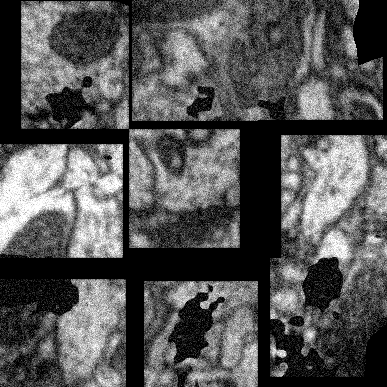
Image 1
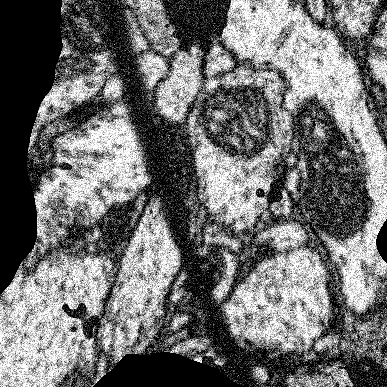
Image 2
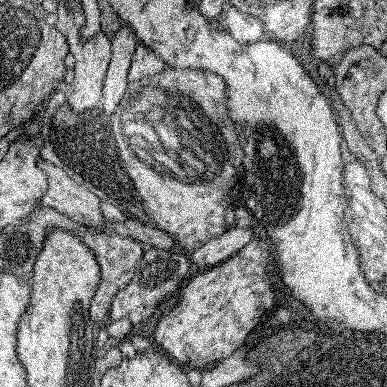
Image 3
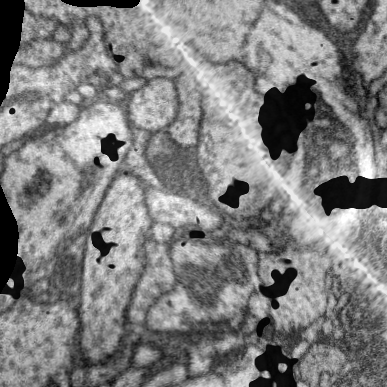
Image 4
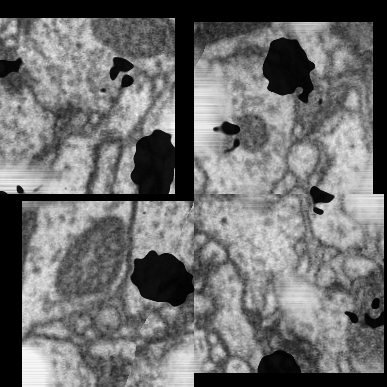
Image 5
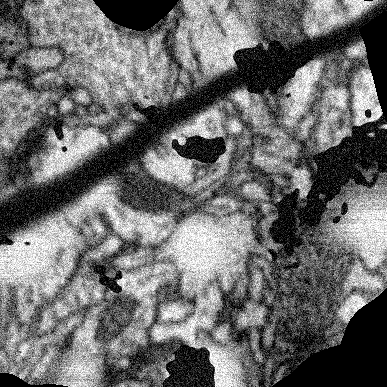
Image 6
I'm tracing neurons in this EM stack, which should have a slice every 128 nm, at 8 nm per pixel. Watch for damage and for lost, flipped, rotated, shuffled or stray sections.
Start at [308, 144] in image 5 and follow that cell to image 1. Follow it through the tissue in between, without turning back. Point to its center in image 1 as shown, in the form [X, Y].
[291, 181]

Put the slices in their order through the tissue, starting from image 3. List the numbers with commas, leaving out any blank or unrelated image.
3, 2, 4, 6, 1, 5

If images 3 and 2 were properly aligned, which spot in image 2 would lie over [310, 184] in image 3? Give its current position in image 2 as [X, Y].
[362, 193]

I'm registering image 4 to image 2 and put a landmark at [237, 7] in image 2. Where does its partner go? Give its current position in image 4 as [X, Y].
[196, 5]

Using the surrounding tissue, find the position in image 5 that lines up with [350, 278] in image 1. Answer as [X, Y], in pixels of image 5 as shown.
[376, 253]

